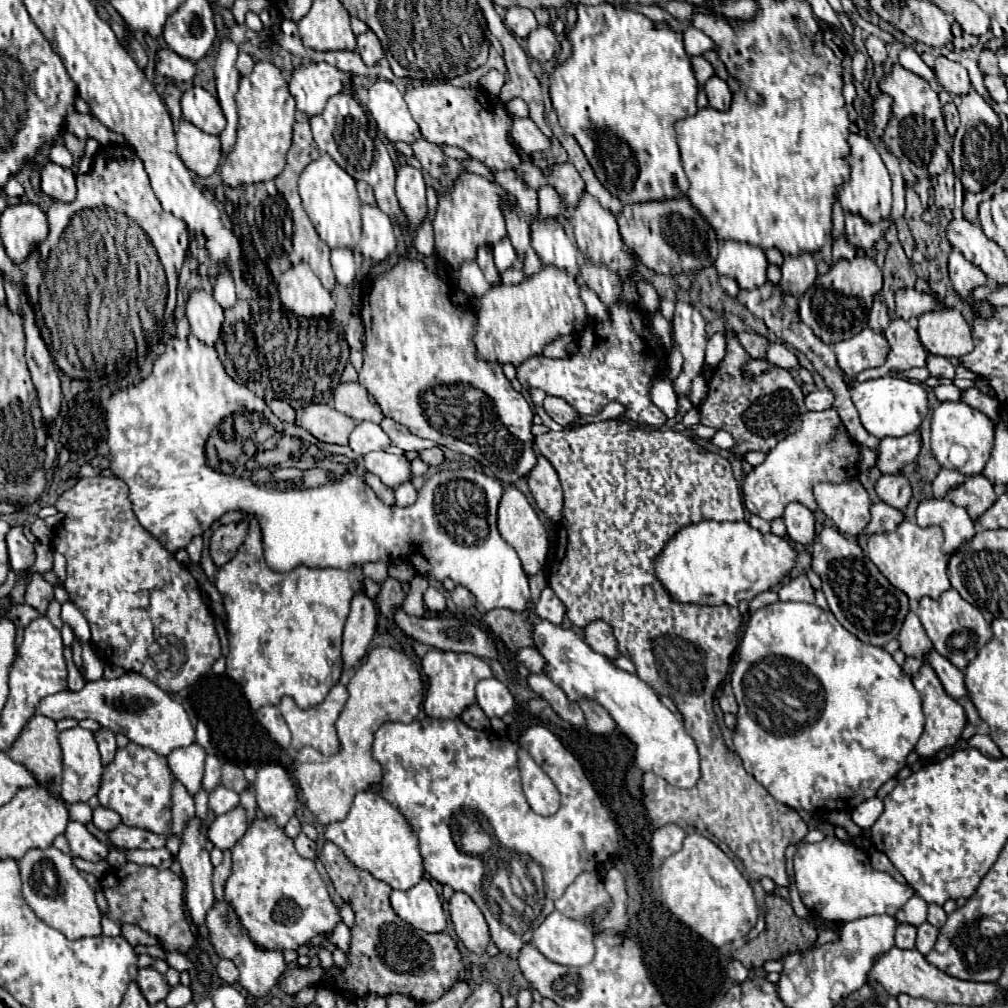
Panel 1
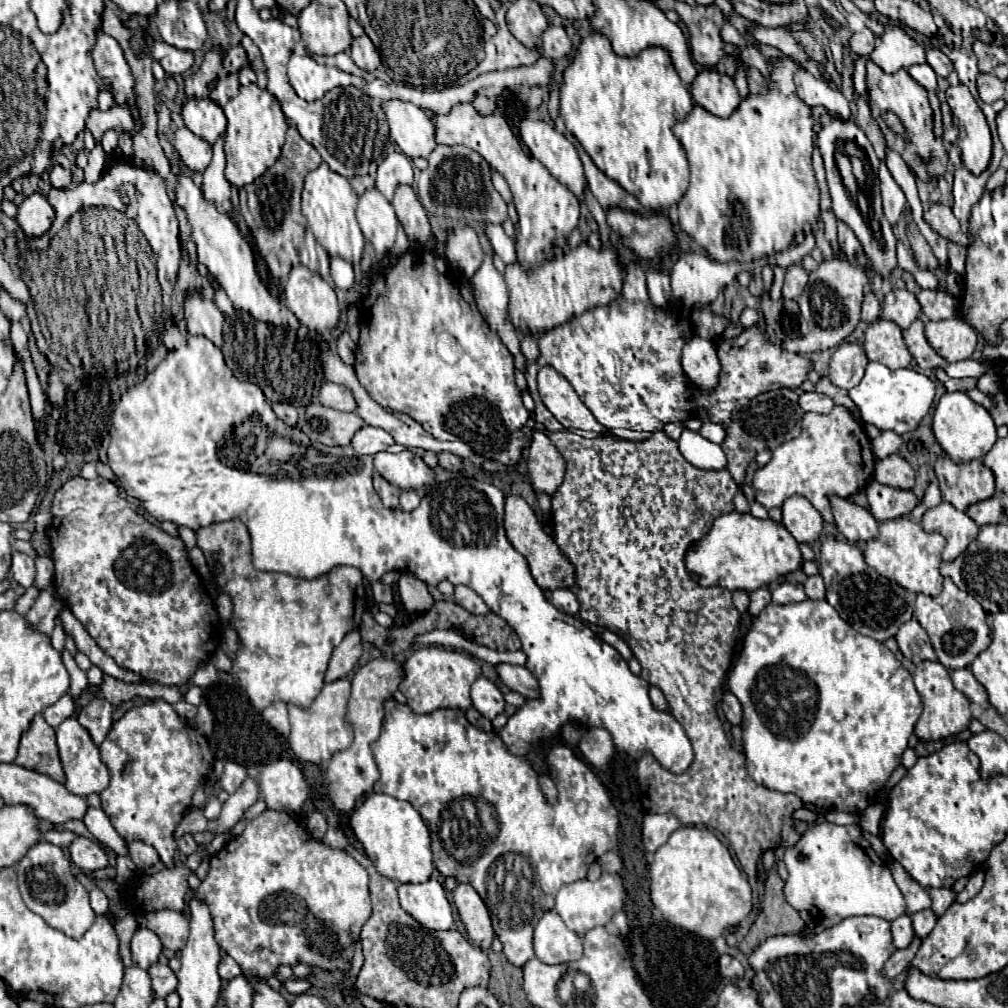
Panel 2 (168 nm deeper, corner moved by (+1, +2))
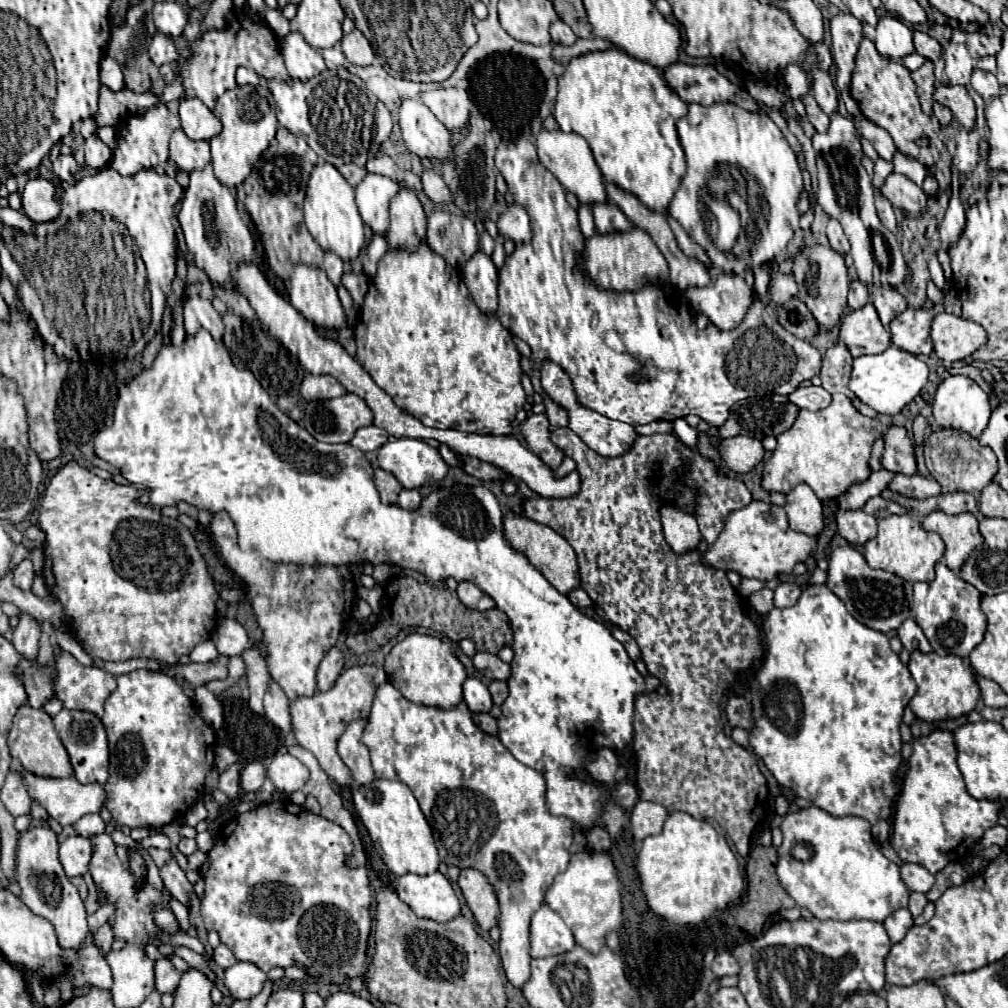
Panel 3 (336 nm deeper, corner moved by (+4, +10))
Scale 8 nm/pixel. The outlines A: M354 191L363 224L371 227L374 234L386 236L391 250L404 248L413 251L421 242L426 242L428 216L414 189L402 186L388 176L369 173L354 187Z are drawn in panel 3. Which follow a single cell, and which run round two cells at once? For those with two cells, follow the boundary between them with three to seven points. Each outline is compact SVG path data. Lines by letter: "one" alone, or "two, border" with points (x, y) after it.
A: two, border (401, 185), (389, 201), (389, 225), (385, 233), (386, 235)

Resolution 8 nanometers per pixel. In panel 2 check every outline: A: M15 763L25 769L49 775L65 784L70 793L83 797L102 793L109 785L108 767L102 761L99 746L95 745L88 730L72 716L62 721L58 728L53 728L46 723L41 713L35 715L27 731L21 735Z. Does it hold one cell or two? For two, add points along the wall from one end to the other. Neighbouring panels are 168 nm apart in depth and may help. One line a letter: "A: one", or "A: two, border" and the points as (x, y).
A: two, border (55, 728), (54, 735), (65, 783)

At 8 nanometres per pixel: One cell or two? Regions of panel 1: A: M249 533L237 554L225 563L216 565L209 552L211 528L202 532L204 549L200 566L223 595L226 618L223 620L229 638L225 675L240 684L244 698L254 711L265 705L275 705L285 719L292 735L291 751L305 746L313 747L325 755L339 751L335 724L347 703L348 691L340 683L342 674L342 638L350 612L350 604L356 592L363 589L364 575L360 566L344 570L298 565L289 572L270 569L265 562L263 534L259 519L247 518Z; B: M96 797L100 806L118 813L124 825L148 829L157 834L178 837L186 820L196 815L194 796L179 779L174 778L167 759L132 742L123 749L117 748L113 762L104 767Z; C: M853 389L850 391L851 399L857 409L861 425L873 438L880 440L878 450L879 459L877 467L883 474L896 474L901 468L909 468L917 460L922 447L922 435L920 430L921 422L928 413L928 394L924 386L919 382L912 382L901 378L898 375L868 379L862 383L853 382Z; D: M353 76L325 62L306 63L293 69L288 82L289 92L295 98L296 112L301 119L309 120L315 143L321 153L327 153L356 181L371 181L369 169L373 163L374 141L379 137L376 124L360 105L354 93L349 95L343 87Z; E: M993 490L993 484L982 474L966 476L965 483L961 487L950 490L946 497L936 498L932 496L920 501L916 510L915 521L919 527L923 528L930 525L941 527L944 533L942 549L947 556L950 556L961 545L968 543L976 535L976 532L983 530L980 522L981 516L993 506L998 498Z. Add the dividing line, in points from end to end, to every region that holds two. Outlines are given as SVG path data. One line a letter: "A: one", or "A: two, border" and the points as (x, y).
A: two, border (338, 682), (323, 700), (307, 708), (299, 706), (288, 695), (282, 696), (275, 705)
B: two, border (174, 778), (170, 786), (171, 803), (169, 809), (171, 824), (169, 827), (171, 834)
C: two, border (918, 431), (909, 432), (899, 437), (885, 437), (880, 440)
D: two, border (345, 90), (334, 94), (324, 104), (321, 112), (315, 114), (309, 120)
E: two, border (945, 497), (954, 505), (961, 506), (967, 512), (976, 531)

